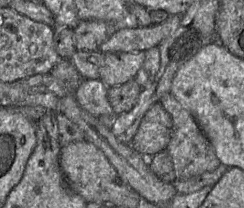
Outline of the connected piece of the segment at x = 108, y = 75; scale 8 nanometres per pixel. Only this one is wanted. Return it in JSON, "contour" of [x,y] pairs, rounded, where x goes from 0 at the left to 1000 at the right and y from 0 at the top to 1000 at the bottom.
{"contour":[[[602,245],[434,255],[414,385],[439,413],[475,413],[557,375]]]}

